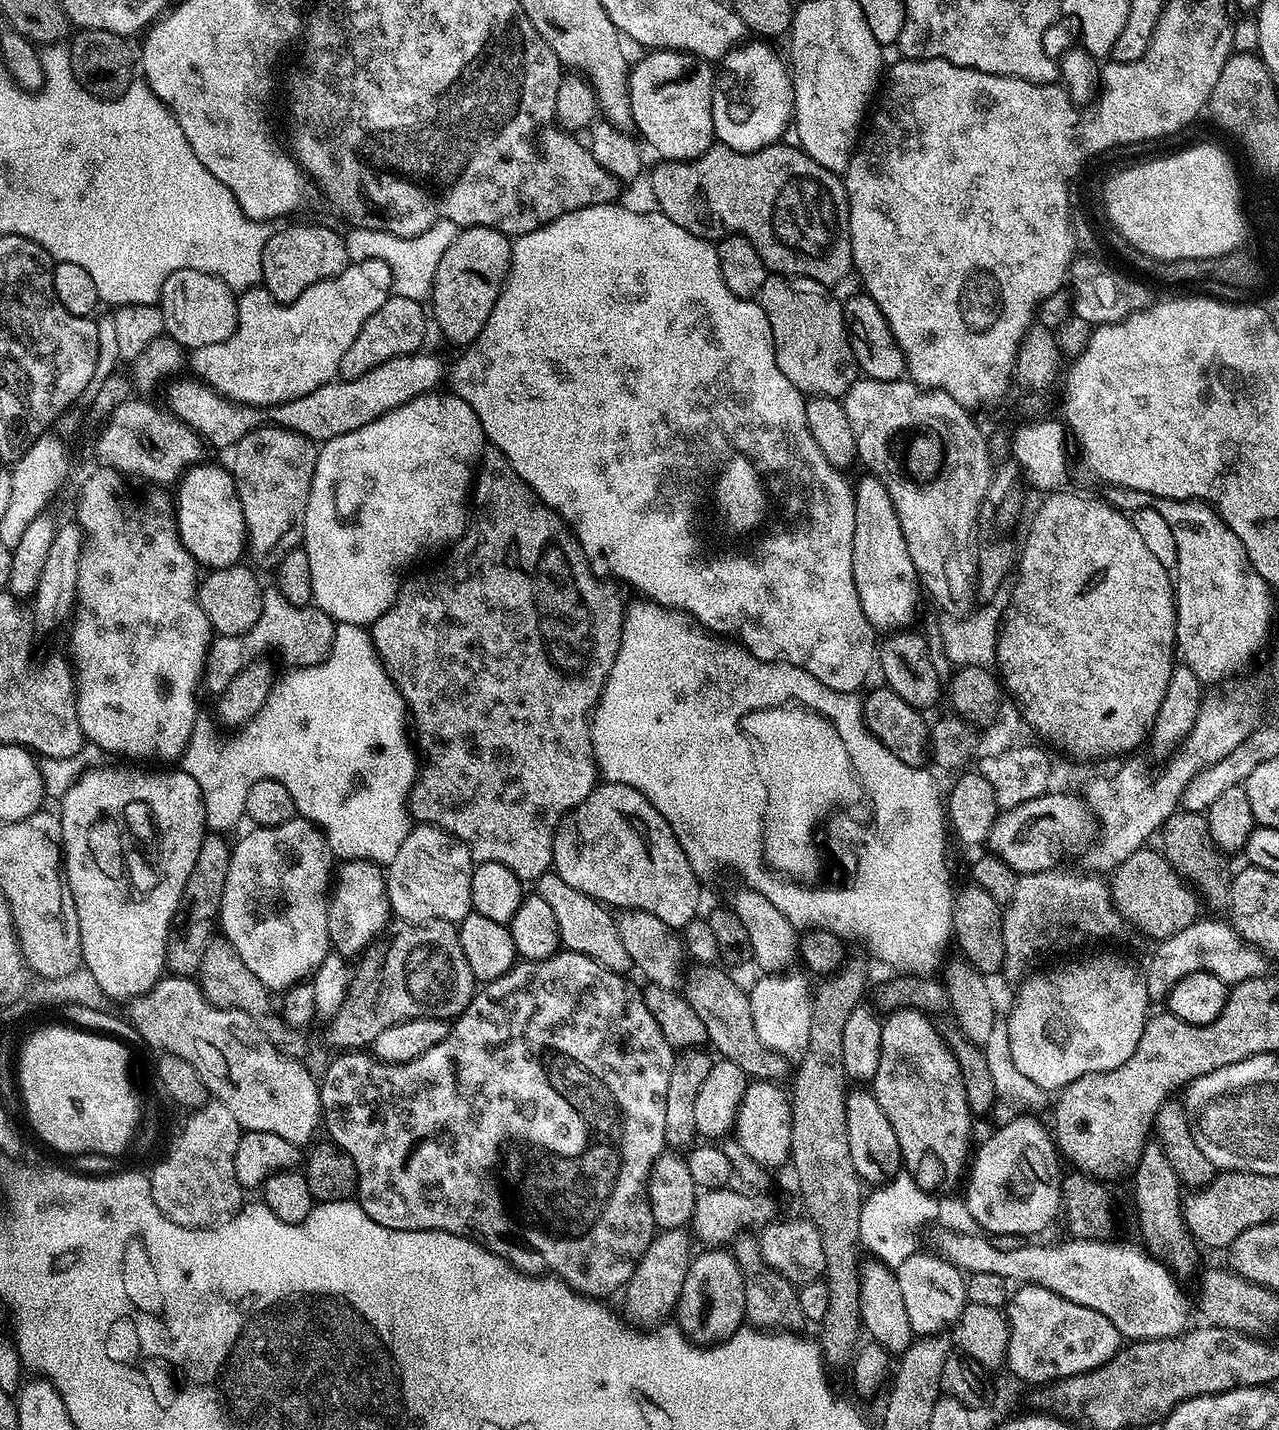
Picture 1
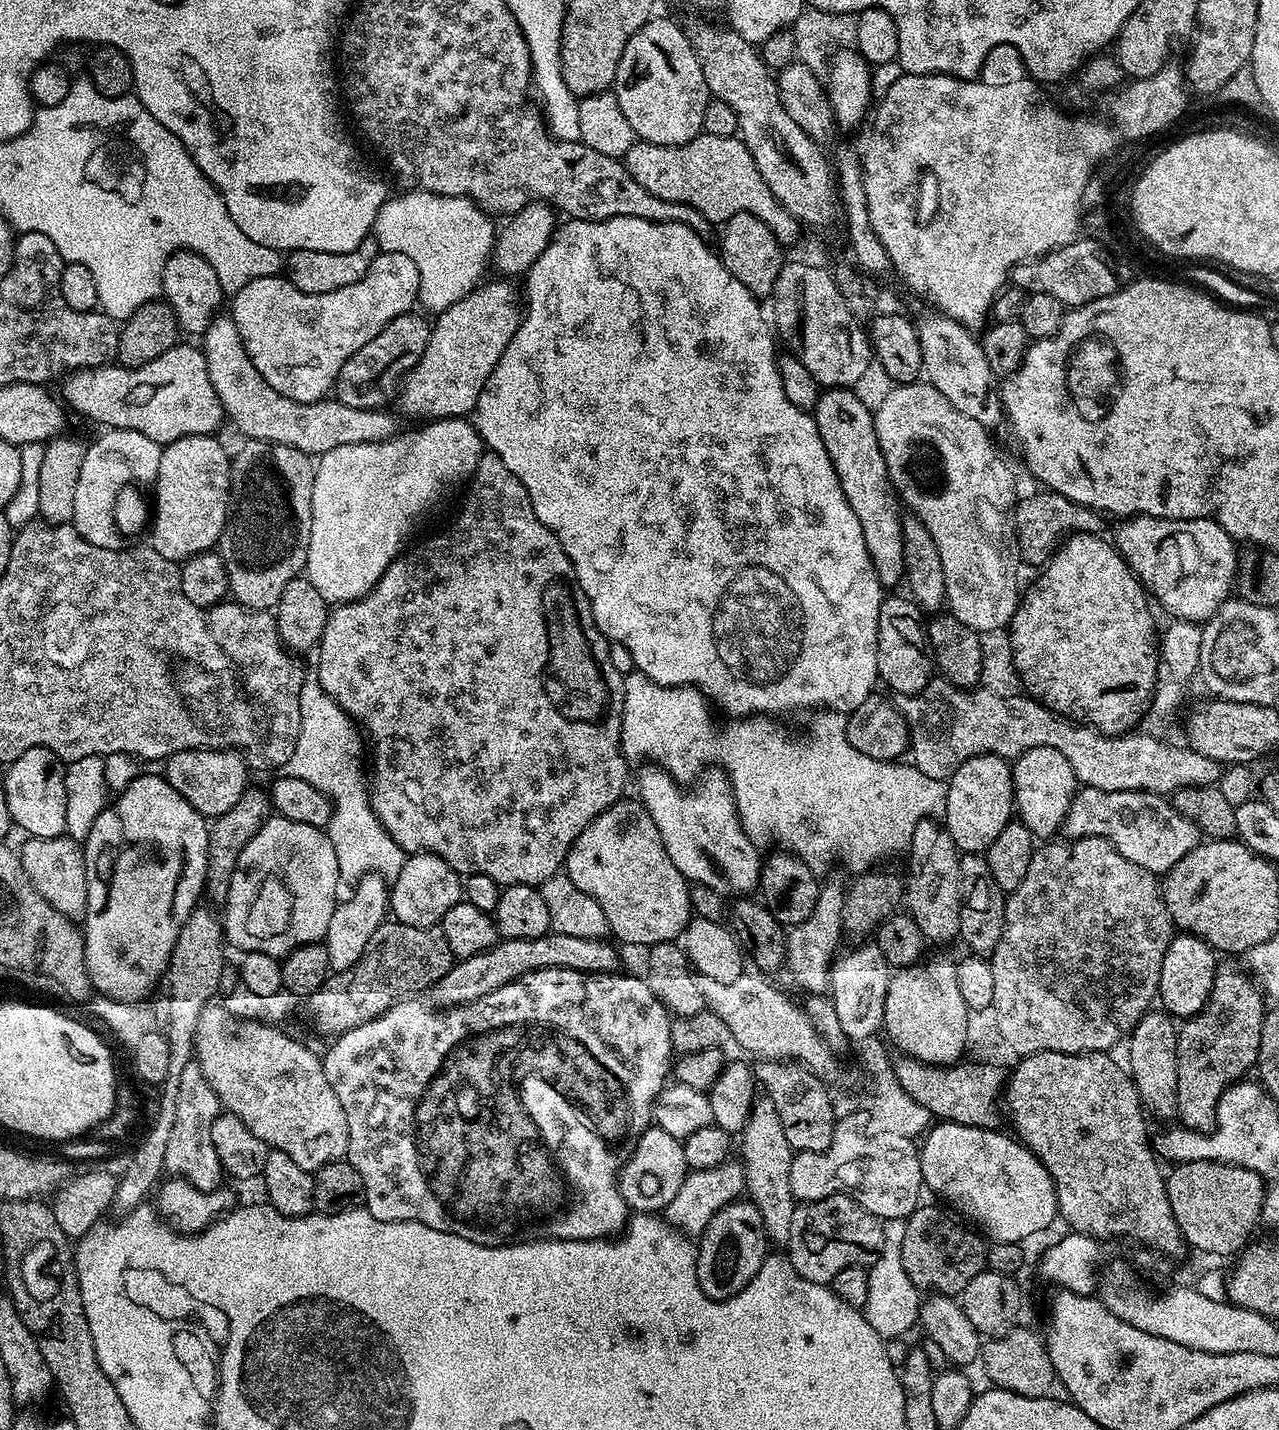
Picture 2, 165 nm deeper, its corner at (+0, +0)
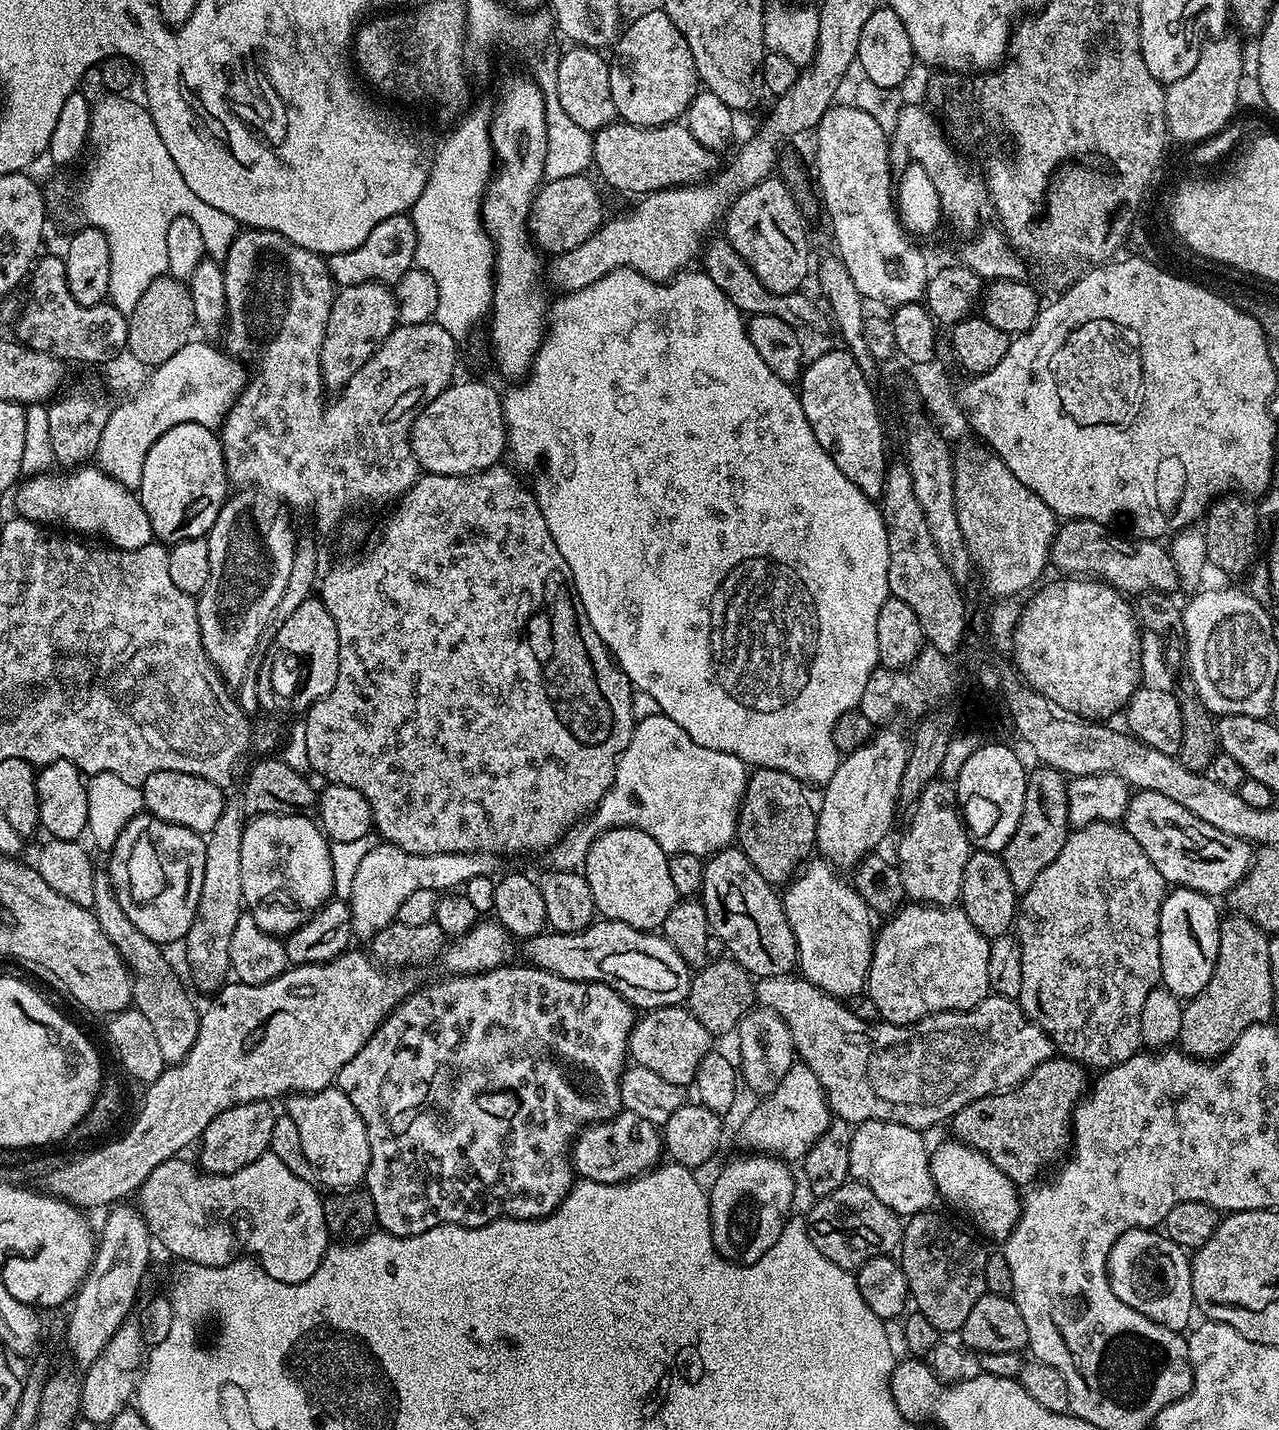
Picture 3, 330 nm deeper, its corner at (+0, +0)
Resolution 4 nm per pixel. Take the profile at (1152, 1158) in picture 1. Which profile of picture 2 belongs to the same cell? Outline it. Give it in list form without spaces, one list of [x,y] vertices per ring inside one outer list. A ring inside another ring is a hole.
[[[1149,1010],[1132,1027],[1126,1040],[1126,1045],[1128,1044],[1126,1068],[1138,1090],[1140,1102],[1151,1115],[1153,1112],[1154,1115],[1161,1116],[1164,1120],[1173,1119],[1176,1116],[1176,1107],[1178,1106],[1177,1039],[1177,1021],[1163,1010]]]

